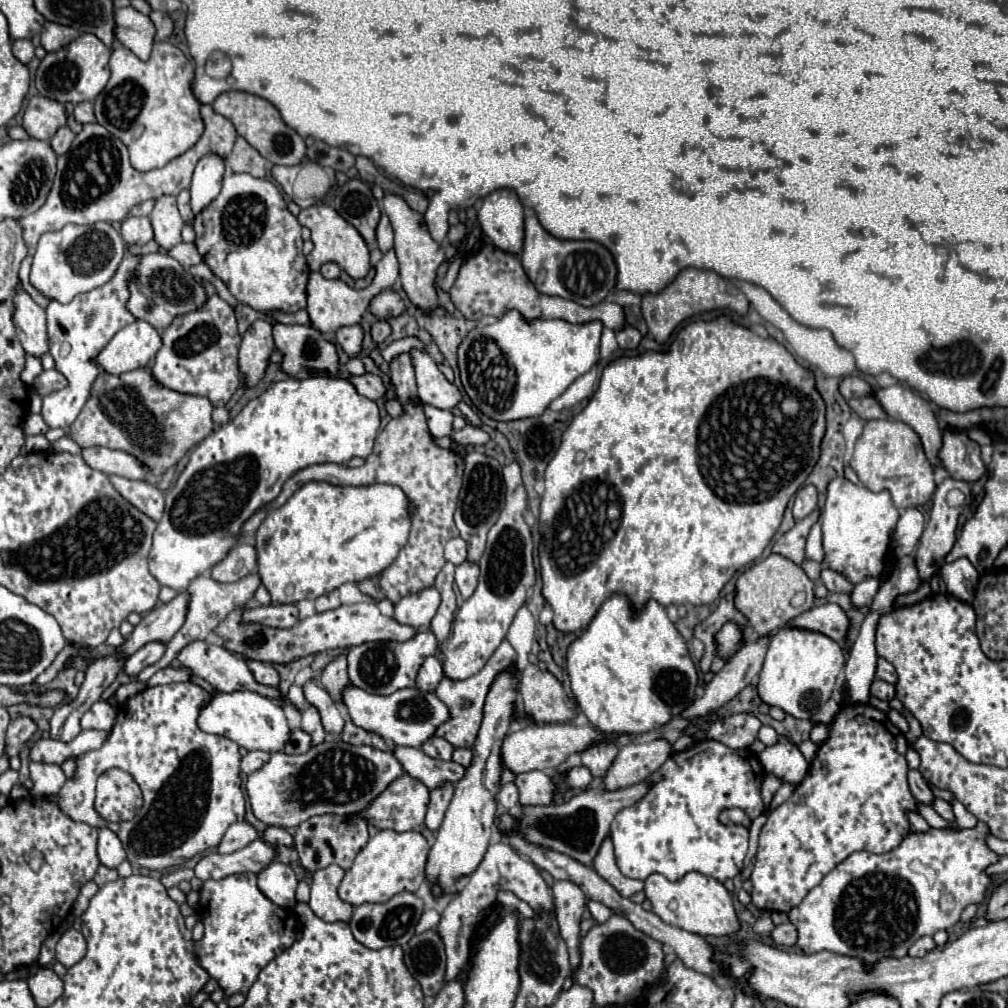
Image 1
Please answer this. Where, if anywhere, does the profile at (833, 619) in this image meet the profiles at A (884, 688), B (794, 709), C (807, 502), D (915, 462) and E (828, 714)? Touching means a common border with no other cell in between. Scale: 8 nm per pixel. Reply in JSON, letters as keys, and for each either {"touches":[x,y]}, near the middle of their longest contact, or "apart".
{"A":"apart","B":{"touches":[818,631]},"C":"apart","D":"apart","E":"apart"}

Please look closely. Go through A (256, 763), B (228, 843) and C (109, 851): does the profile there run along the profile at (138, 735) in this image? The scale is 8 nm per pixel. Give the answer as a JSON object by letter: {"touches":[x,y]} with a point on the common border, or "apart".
{"A":{"touches":[239,764]},"B":{"touches":[225,832]},"C":{"touches":[117,837]}}

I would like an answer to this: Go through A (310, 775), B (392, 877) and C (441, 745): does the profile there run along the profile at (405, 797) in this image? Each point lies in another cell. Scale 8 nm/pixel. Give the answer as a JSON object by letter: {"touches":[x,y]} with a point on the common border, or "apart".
{"A":{"touches":[381,792]},"B":{"touches":[400,831]},"C":"apart"}

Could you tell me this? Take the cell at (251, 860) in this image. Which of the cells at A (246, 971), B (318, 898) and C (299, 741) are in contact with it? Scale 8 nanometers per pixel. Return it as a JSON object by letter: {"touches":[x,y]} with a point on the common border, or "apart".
{"A":{"touches":[230,875]},"B":"apart","C":"apart"}

